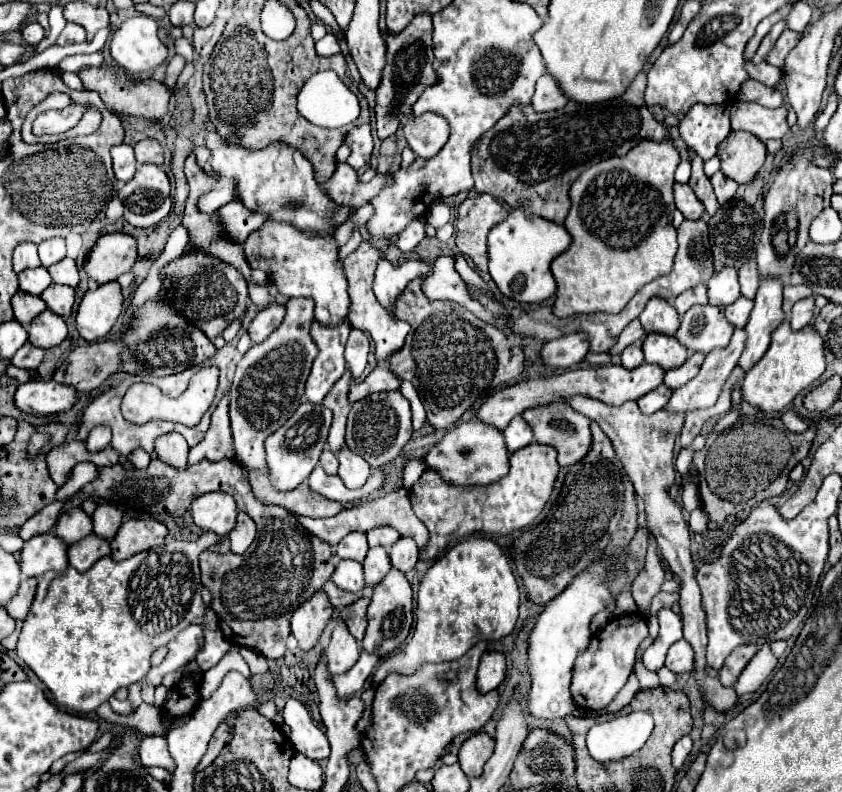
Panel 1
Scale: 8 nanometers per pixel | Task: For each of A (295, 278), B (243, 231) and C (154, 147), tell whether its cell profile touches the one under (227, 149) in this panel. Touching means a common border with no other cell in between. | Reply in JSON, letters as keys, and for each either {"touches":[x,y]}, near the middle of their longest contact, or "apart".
{"A":{"touches":[298,228]},"B":{"touches":[249,209]},"C":"apart"}

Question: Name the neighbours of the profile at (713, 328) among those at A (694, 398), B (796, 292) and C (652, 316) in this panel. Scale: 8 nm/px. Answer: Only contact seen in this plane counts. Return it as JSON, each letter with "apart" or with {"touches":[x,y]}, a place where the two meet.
{"A":{"touches":[722,347]},"B":"apart","C":{"touches":[678,328]}}

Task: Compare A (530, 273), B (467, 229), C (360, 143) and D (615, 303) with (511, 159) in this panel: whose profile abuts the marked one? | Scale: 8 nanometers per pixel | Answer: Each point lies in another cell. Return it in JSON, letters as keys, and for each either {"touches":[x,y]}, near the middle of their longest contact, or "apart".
{"A":{"touches":[536,214]},"B":{"touches":[496,198]},"C":"apart","D":{"touches":[602,160]}}

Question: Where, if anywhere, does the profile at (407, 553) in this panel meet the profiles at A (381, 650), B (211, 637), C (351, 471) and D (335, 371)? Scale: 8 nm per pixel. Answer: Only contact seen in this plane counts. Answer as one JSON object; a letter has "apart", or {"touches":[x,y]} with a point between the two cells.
{"A":{"touches":[398,570]},"B":"apart","C":"apart","D":"apart"}

